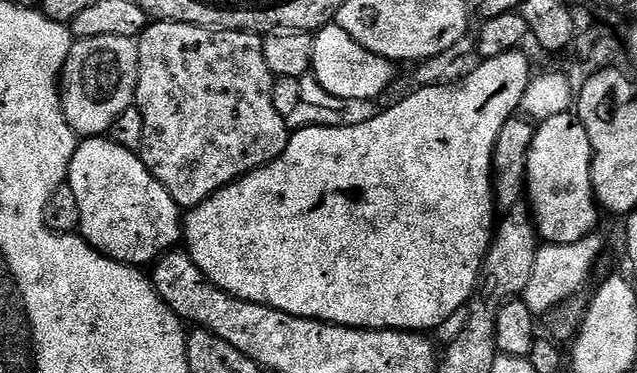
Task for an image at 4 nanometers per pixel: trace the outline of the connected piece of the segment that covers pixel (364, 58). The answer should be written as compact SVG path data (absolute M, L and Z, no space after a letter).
M331 23L313 34L312 72L320 86L348 103L370 101L378 97L394 81L395 62L365 49L348 31Z

